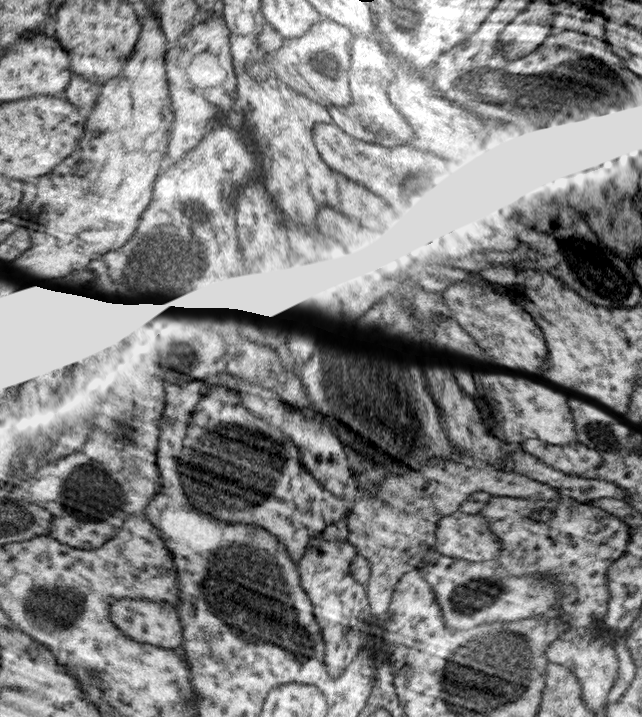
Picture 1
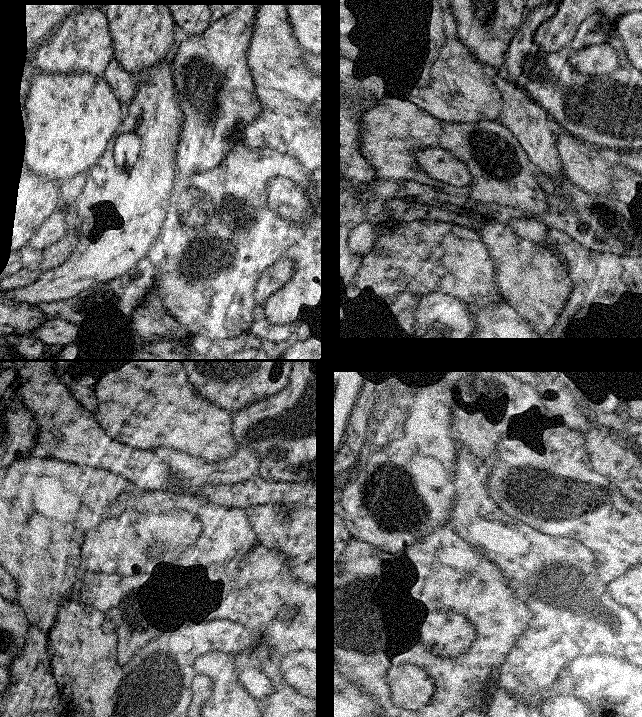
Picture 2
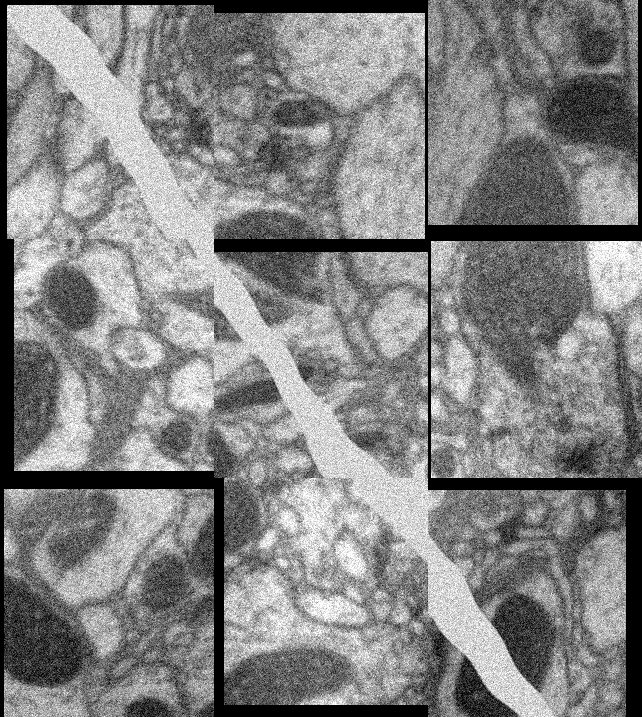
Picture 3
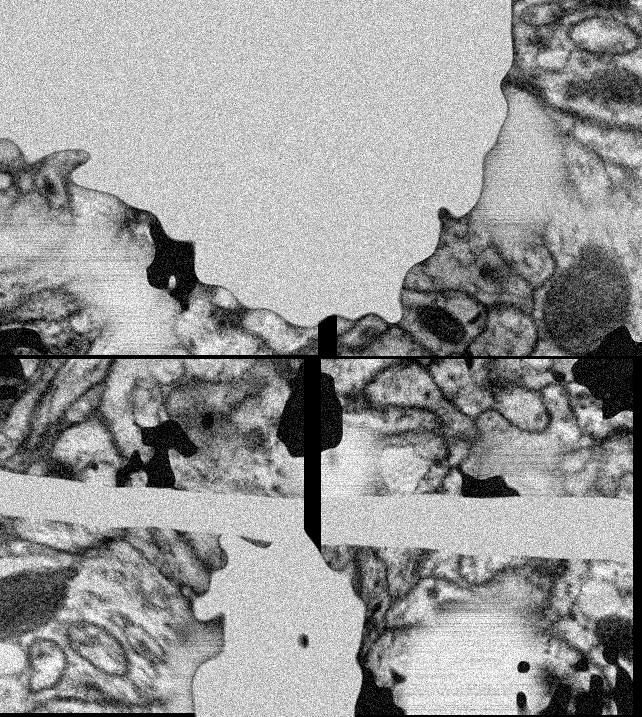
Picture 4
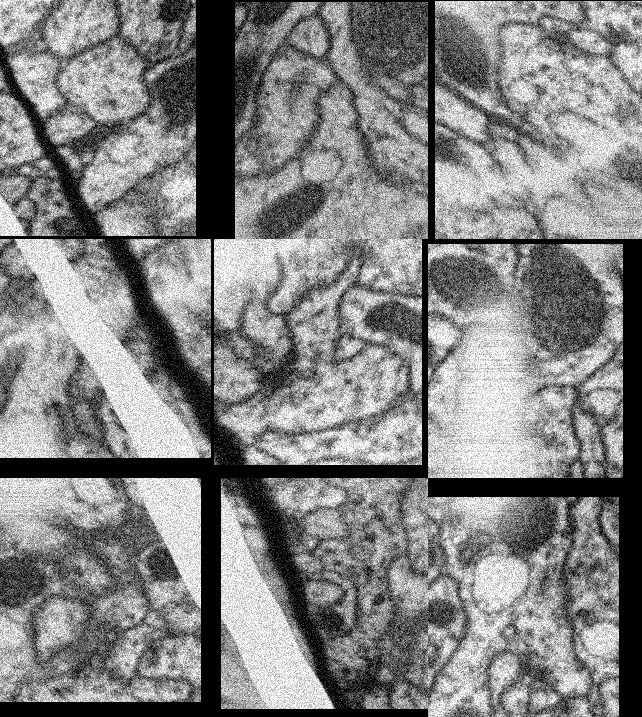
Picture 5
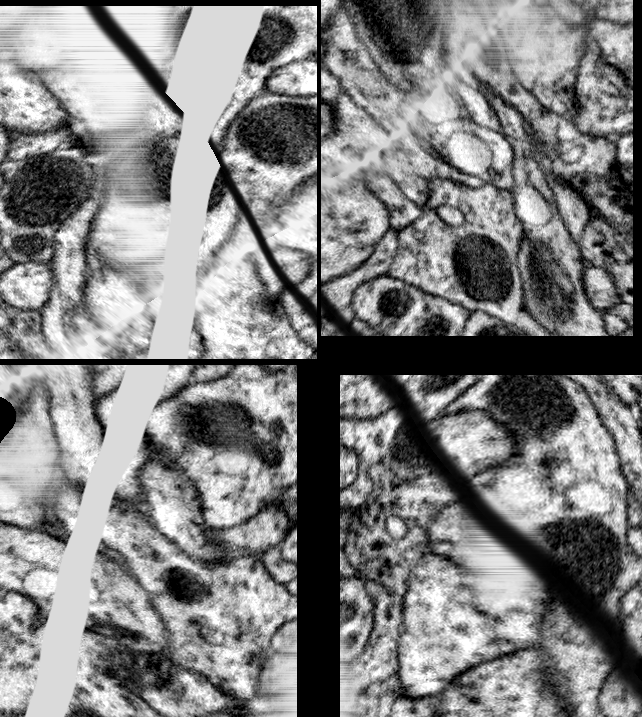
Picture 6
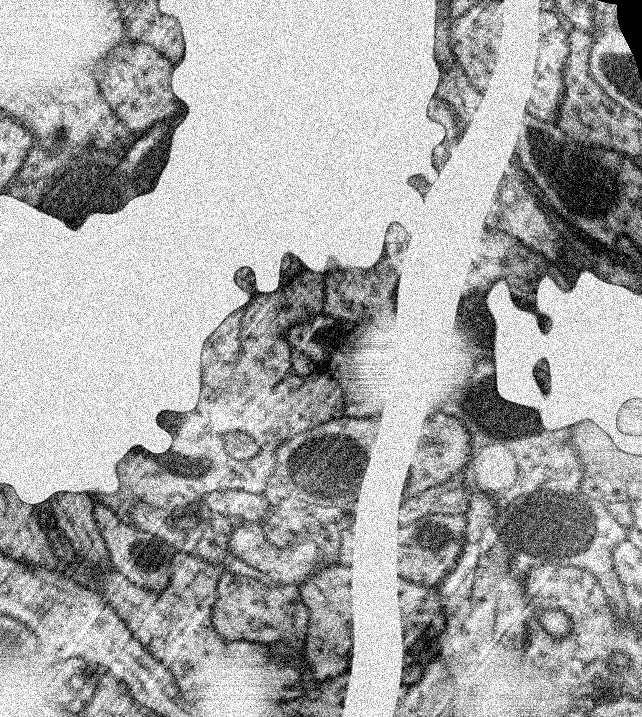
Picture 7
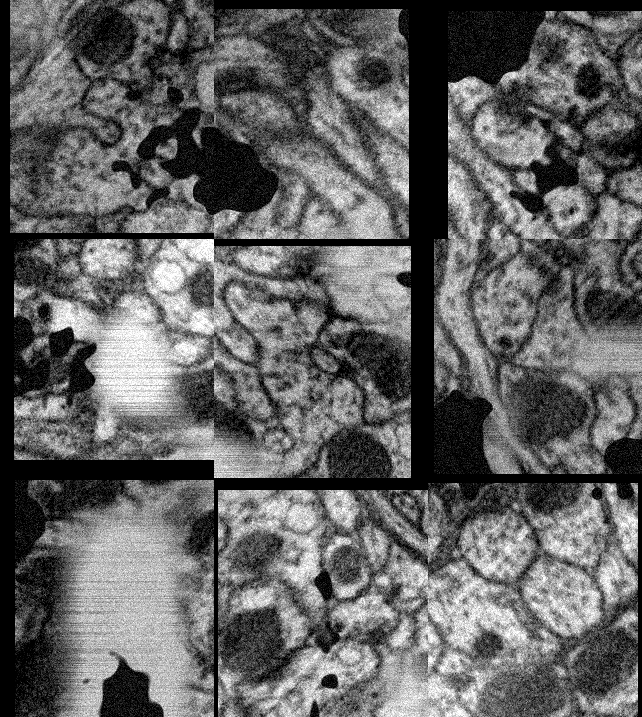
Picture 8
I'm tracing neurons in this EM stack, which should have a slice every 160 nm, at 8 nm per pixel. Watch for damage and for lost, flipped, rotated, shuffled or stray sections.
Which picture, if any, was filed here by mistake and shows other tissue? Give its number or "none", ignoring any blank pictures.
3

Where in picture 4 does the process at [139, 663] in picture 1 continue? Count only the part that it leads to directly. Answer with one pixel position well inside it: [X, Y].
[22, 592]

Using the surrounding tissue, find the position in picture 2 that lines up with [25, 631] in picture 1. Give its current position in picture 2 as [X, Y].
[338, 640]

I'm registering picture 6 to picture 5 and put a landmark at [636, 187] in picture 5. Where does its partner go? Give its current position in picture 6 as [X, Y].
[590, 170]

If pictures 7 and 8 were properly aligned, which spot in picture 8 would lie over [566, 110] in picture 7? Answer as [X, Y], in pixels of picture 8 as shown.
[545, 348]

